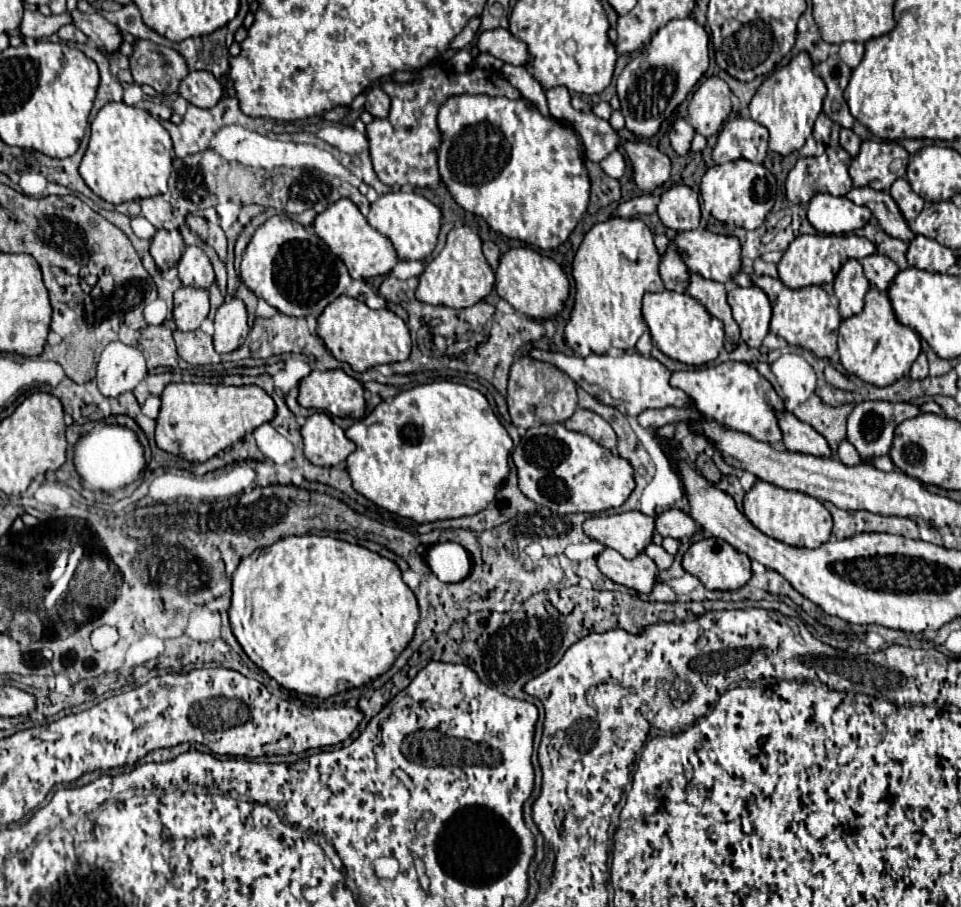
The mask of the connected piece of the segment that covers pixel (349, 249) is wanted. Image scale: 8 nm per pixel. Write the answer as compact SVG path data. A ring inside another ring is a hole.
M339 199L323 213L319 213L313 221L313 229L319 239L323 239L327 247L347 265L353 279L373 279L379 275L389 275L389 271L393 271L393 267L399 263L393 243L377 229L373 229L349 199Z

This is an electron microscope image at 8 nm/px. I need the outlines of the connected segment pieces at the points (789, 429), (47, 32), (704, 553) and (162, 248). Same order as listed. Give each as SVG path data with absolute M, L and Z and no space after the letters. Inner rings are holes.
M783 413L779 415L779 425L783 431L783 445L787 451L801 451L805 455L821 455L821 457L835 457L835 451L825 443L823 435L817 435L813 427L801 423L795 415Z
M25 11L23 21L21 21L21 35L23 37L33 37L33 39L43 39L43 37L51 37L53 33L59 31L59 27L63 25L71 25L73 17L65 11L61 15L41 15L39 11Z
M701 539L697 543L693 543L685 555L683 555L683 569L695 577L699 577L699 581L707 587L707 589L739 589L743 587L749 579L751 579L751 561L745 553L739 553L737 549L733 549L729 543L725 543L723 539Z
M157 229L155 237L151 239L151 257L155 259L161 271L167 271L169 267L177 265L183 251L185 251L185 241L177 229L173 231Z

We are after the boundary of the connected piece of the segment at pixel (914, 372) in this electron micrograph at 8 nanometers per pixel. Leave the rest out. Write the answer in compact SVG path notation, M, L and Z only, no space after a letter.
M921 353L921 355L917 357L917 361L913 363L913 367L911 367L911 377L913 377L913 379L925 379L927 375L929 375L927 357Z

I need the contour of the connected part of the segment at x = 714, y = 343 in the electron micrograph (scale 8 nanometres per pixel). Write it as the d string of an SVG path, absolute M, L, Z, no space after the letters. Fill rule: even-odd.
M661 291L661 293L645 293L643 297L643 317L649 325L651 337L655 345L671 359L681 361L685 365L705 365L715 361L725 343L723 323L709 315L697 299L687 293L677 291Z

